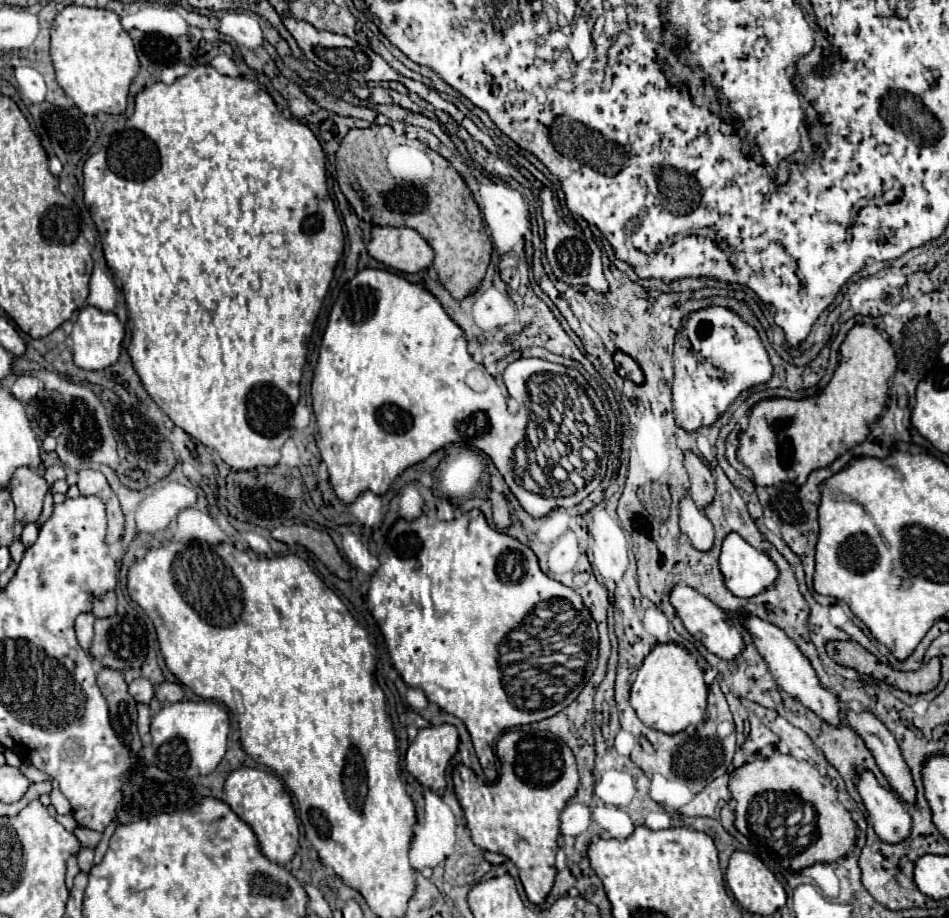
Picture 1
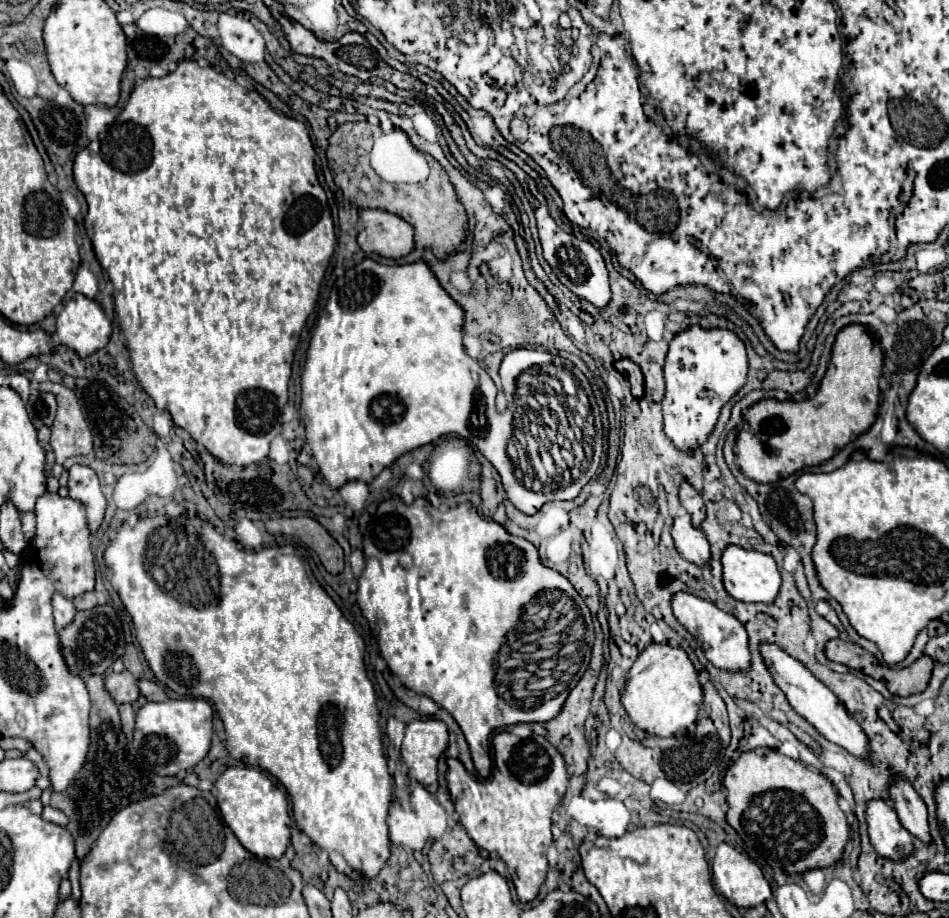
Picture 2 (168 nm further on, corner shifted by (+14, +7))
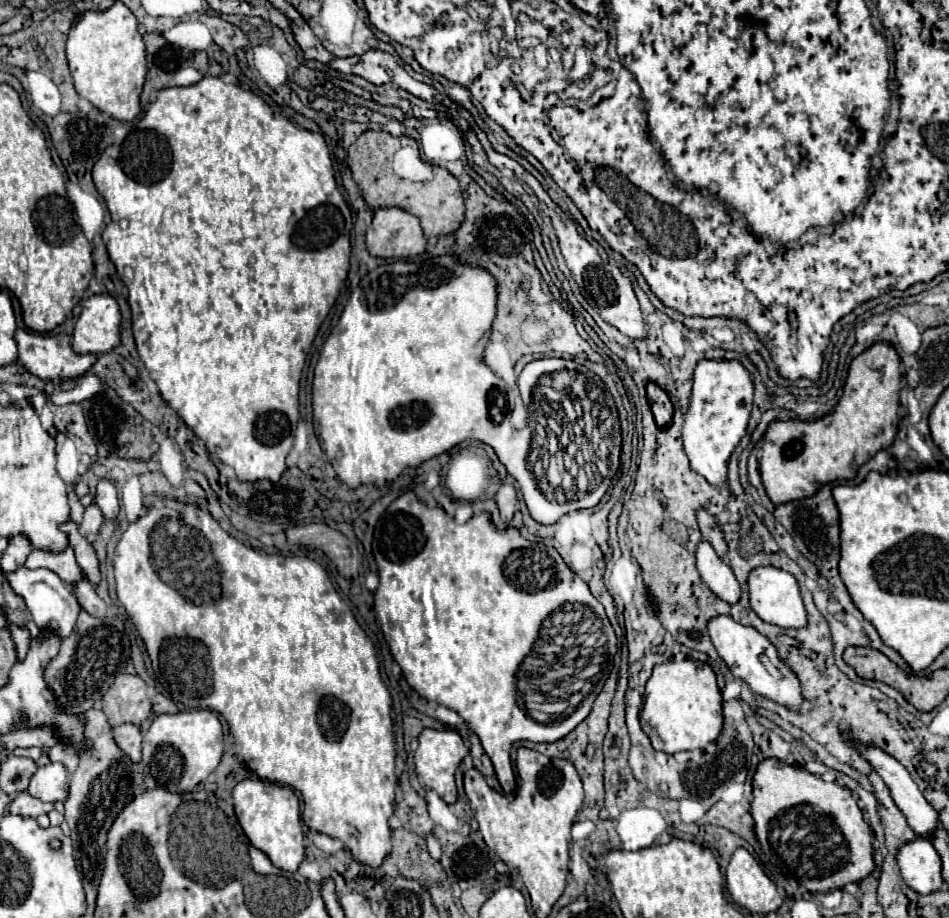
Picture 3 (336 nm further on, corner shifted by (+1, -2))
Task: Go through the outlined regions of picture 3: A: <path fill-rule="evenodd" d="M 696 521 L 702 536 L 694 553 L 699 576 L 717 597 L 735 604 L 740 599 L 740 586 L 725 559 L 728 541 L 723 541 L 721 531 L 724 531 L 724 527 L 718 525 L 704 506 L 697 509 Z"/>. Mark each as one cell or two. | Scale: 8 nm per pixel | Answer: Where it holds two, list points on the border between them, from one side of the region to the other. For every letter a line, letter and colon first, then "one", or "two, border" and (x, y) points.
A: two, border (702, 540), (706, 540), (724, 558)

